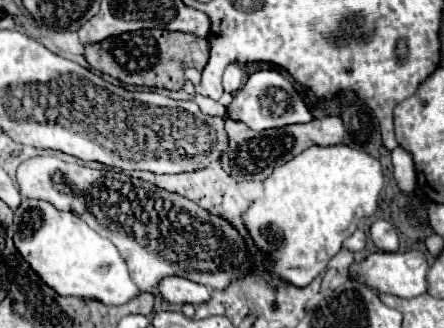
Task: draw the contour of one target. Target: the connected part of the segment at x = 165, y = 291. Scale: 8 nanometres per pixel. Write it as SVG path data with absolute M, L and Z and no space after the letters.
M164 278L158 284L158 292L170 304L204 304L212 298L212 290L206 286L198 286L186 278Z

